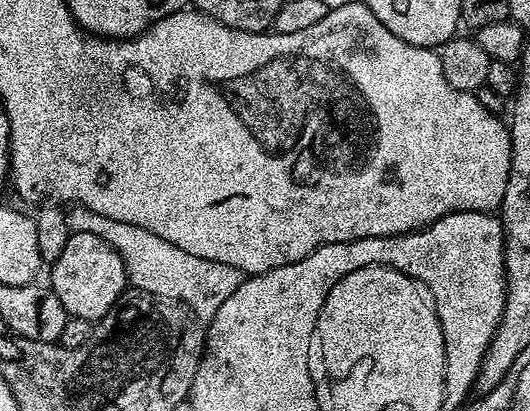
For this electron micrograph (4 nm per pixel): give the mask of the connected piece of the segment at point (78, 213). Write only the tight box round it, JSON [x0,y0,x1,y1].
[66,205,244,319]

